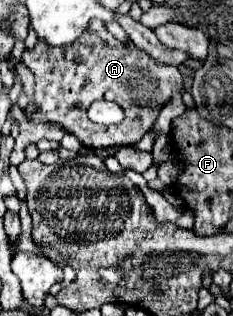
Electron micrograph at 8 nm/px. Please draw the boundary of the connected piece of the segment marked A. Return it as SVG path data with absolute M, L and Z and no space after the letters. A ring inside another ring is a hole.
M94 19L88 25L88 31L84 35L80 35L80 39L76 39L76 43L72 43L70 47L48 47L48 43L36 43L32 49L26 49L22 53L22 61L26 63L26 67L34 73L36 79L36 91L34 91L34 111L30 121L32 123L54 123L60 125L66 133L76 135L76 139L88 147L88 149L106 149L112 145L132 145L138 143L154 125L156 115L160 113L160 109L164 107L164 103L176 95L182 93L184 83L182 83L182 75L176 67L158 67L154 63L152 57L148 57L144 51L136 49L132 43L120 43L108 29L104 23L100 23L98 19ZM96 99L106 99L106 101L116 101L126 117L120 125L96 125L88 119L86 111L92 105L92 101Z

